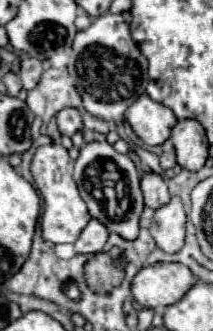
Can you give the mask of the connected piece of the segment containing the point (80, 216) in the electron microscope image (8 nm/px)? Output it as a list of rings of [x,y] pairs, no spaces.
[[[61,144],[39,146],[33,156],[31,174],[35,178],[37,190],[43,196],[43,216],[41,216],[43,238],[47,238],[47,242],[53,242],[53,244],[75,242],[79,238],[81,230],[91,220],[91,214],[87,212],[87,206],[73,180],[73,160],[69,158],[67,150]]]

